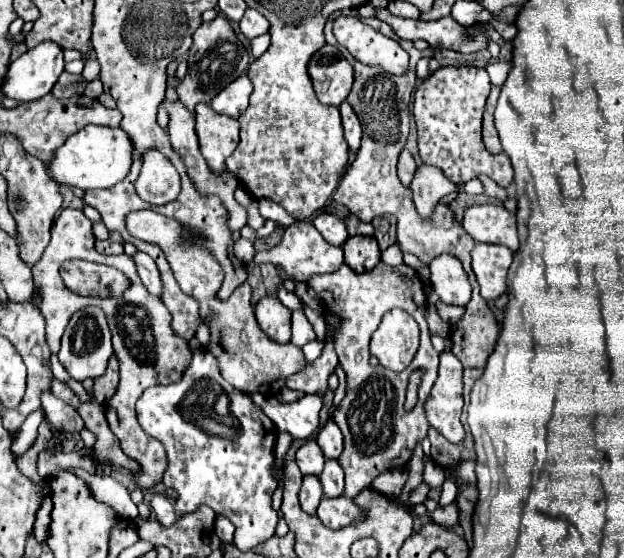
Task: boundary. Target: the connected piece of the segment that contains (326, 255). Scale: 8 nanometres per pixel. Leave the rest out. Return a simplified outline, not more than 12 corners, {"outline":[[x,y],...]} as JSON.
{"outline":[[298,221],[270,251],[248,267],[278,263],[282,279],[306,281],[336,271],[342,247],[320,239],[312,223]]}

